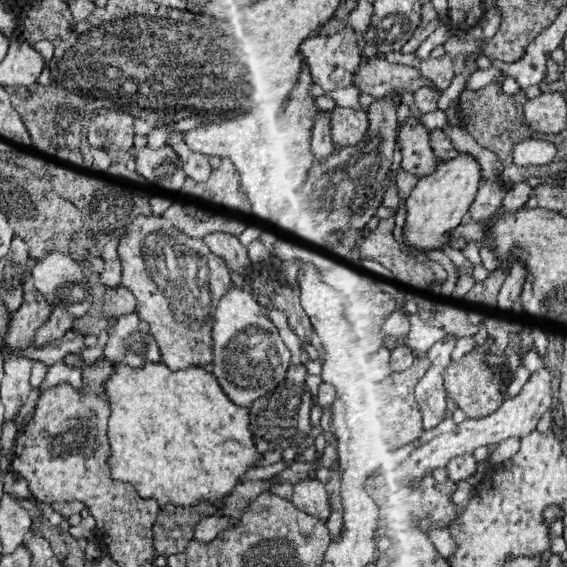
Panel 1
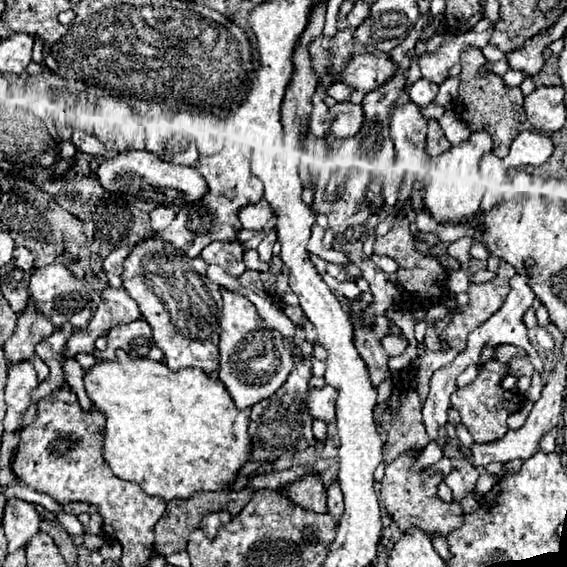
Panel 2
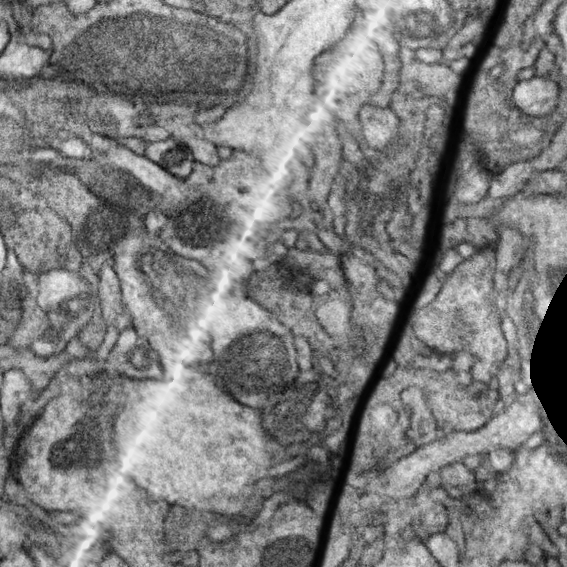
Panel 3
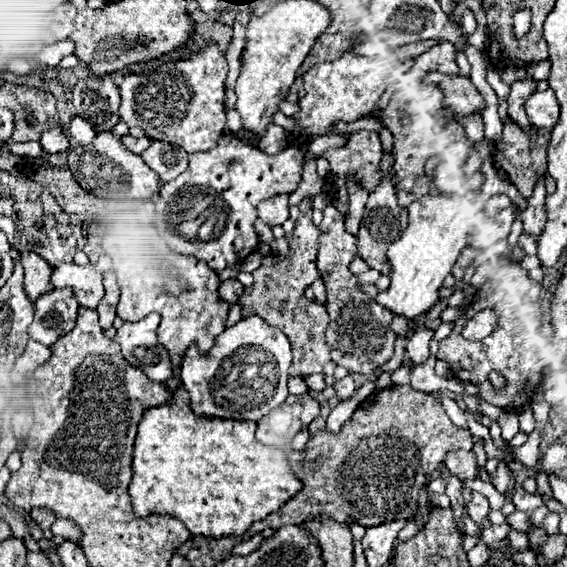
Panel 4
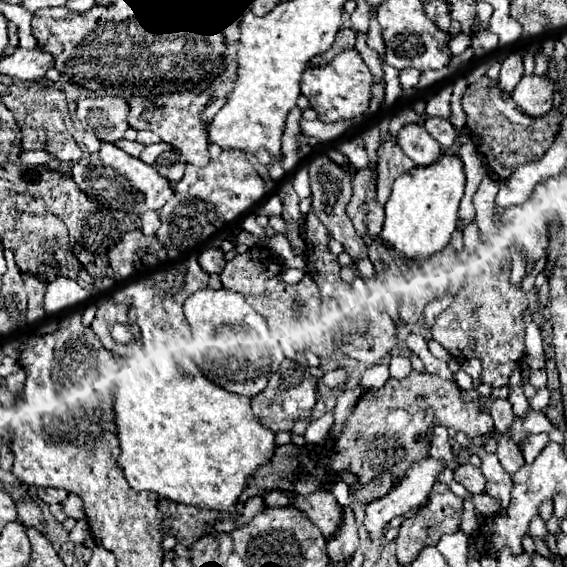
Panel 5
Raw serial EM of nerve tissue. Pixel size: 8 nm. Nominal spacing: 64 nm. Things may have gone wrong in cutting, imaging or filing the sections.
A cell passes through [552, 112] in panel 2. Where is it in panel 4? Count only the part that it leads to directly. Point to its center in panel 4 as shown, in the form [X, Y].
[543, 109]

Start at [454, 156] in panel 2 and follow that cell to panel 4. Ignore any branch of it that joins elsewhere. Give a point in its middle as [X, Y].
[438, 229]

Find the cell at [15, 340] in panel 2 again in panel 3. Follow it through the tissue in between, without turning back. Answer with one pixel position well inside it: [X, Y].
[36, 320]

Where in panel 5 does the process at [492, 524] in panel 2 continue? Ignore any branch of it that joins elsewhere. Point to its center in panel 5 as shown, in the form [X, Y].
[550, 476]

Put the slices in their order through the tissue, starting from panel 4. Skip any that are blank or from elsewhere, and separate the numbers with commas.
4, 5, 3, 1, 2

